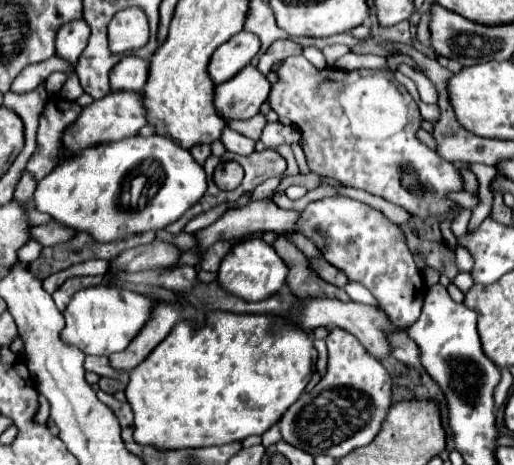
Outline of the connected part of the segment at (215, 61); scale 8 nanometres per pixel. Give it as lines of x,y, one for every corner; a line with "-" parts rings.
241,31
227,43
219,45
209,61
209,77
215,85
235,77
259,51
259,39
253,33

